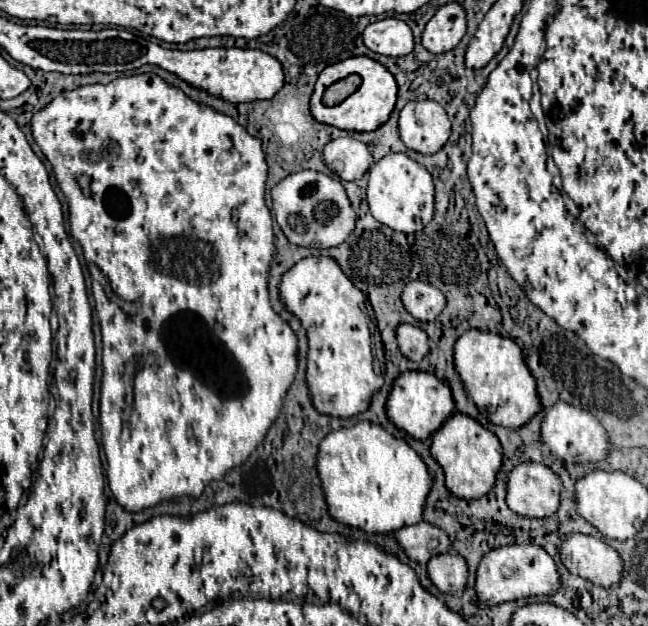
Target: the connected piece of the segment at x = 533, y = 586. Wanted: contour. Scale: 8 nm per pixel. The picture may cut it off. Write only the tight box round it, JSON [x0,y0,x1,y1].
[474,544,560,608]

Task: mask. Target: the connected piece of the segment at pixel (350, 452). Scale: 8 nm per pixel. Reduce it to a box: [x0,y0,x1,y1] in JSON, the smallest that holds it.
[316,422,432,534]

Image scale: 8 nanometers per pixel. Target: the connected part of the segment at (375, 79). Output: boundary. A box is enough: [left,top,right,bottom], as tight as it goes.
[310,56,396,132]

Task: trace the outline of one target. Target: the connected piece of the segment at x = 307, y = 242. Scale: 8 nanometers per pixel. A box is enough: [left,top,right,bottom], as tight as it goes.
[272,170,354,250]

